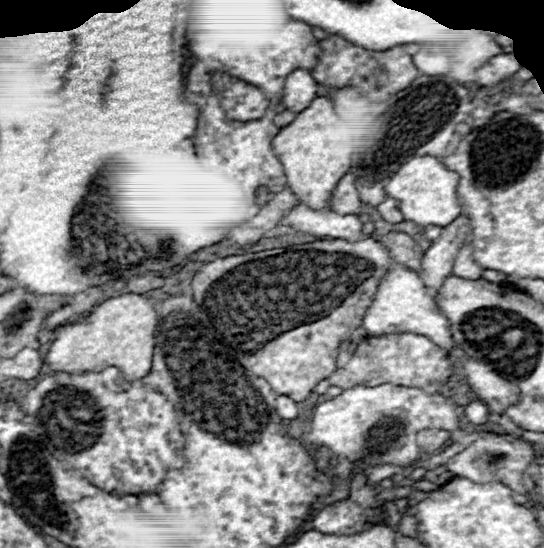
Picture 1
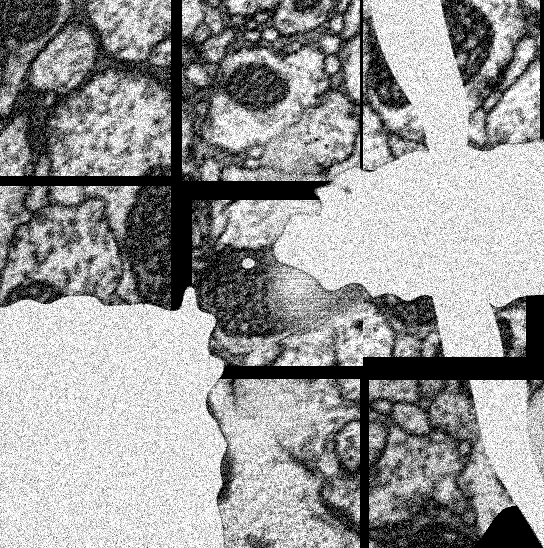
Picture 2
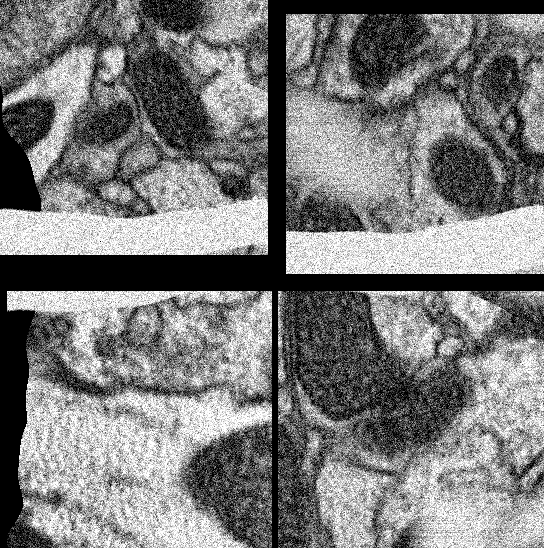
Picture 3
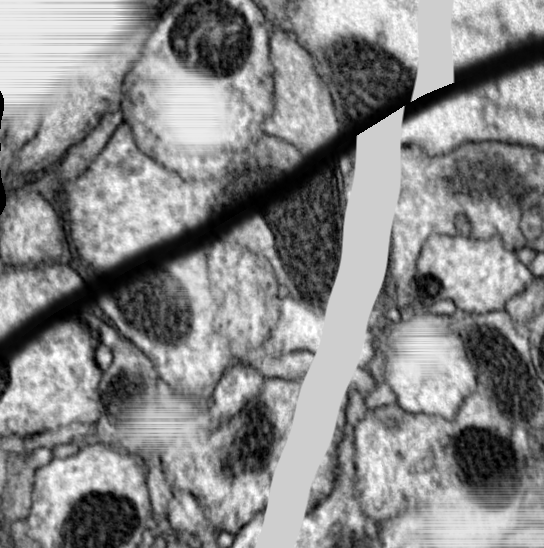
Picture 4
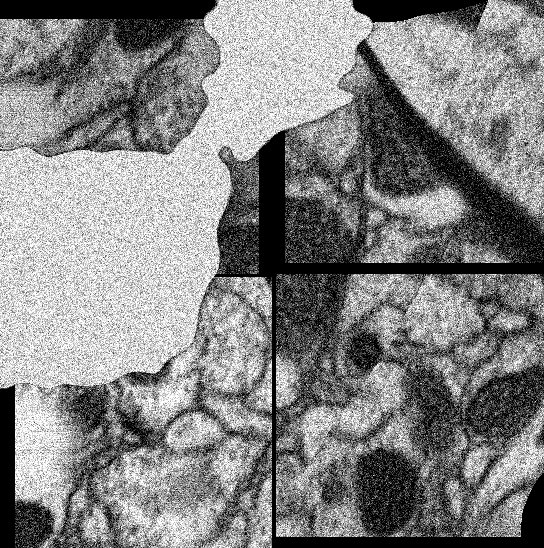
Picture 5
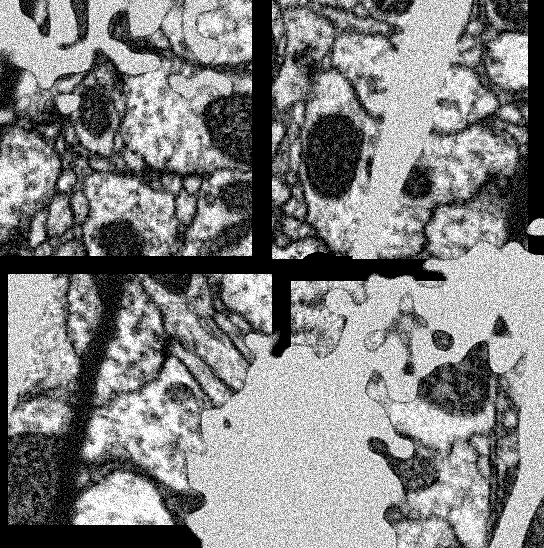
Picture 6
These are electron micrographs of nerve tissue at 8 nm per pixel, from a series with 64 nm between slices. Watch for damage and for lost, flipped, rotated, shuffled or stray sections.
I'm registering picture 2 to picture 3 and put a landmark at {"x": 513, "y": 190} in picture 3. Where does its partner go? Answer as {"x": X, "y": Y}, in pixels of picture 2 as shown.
{"x": 216, "y": 54}

